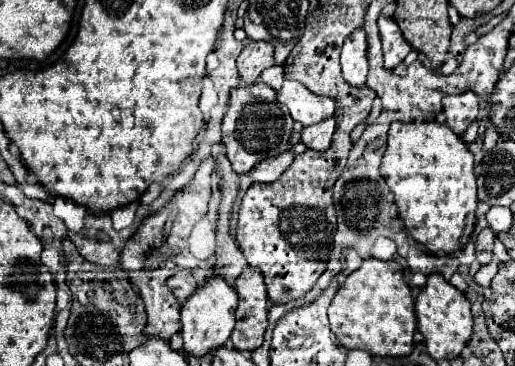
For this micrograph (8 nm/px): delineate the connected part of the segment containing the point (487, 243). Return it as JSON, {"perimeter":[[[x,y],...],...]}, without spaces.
{"perimeter":[[[485,227],[479,233],[477,241],[475,241],[475,245],[477,245],[477,259],[481,261],[481,265],[487,265],[491,261],[491,257],[493,257],[493,243],[495,243],[495,233],[493,233],[493,229]]]}

